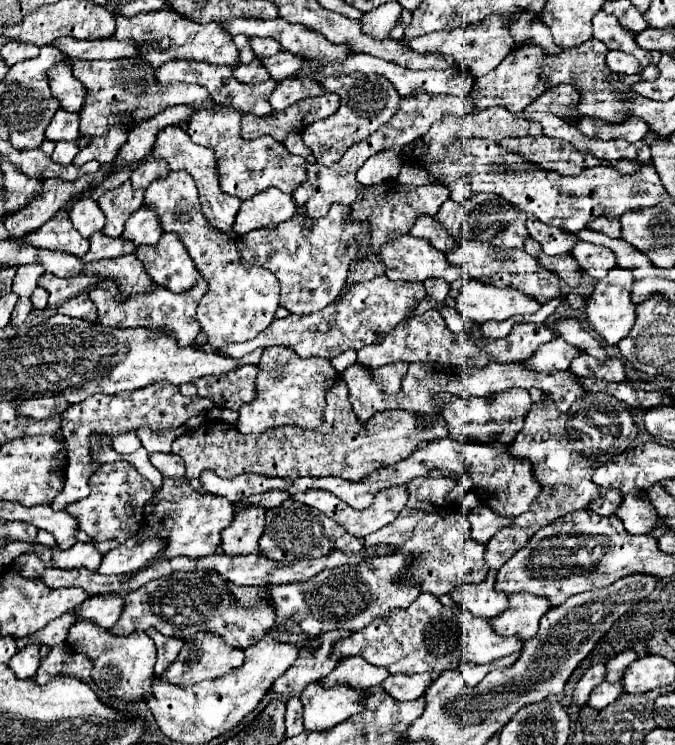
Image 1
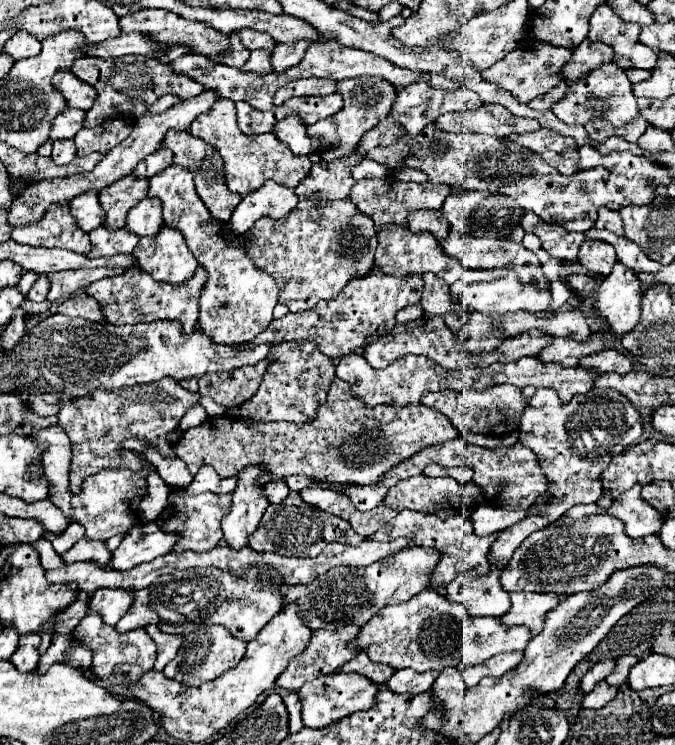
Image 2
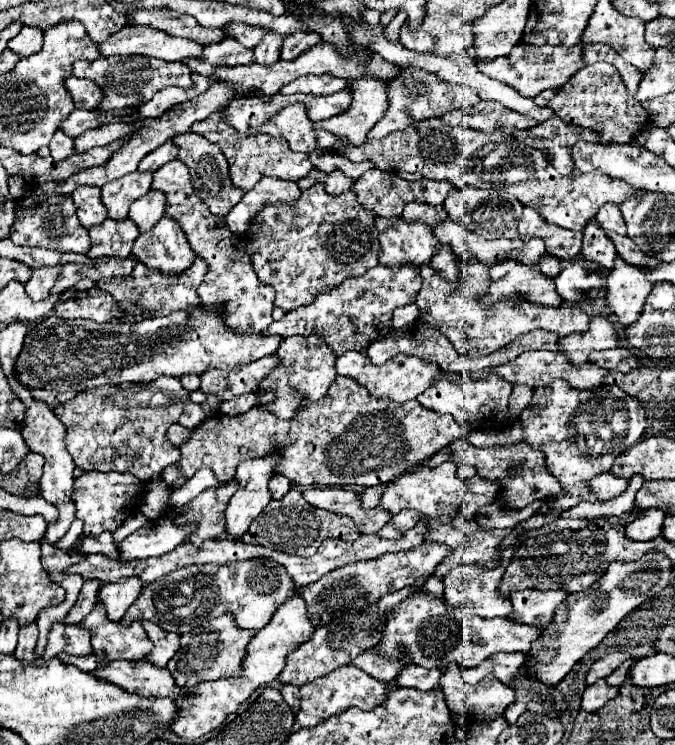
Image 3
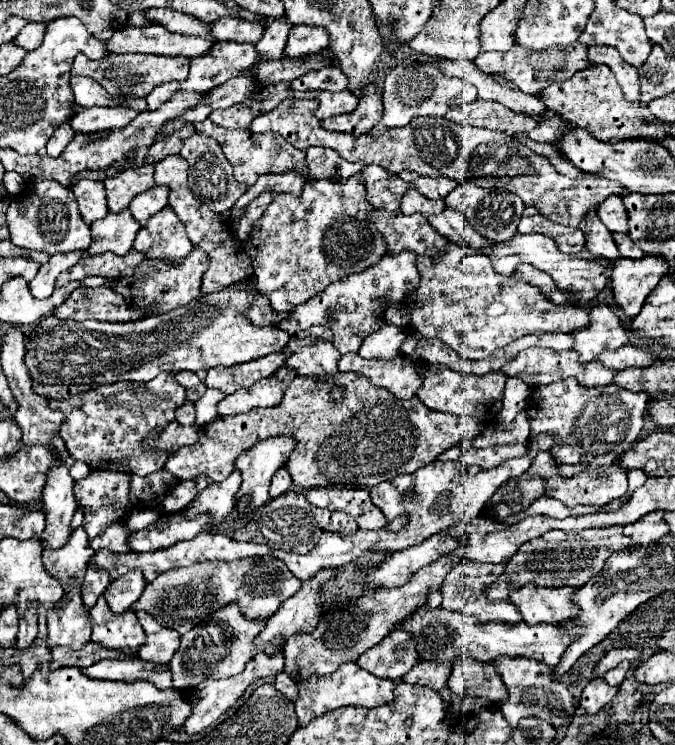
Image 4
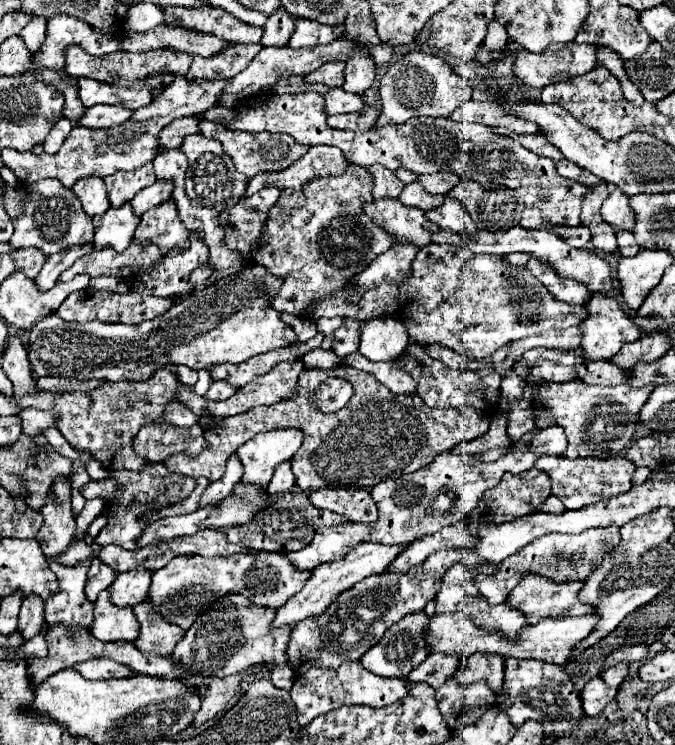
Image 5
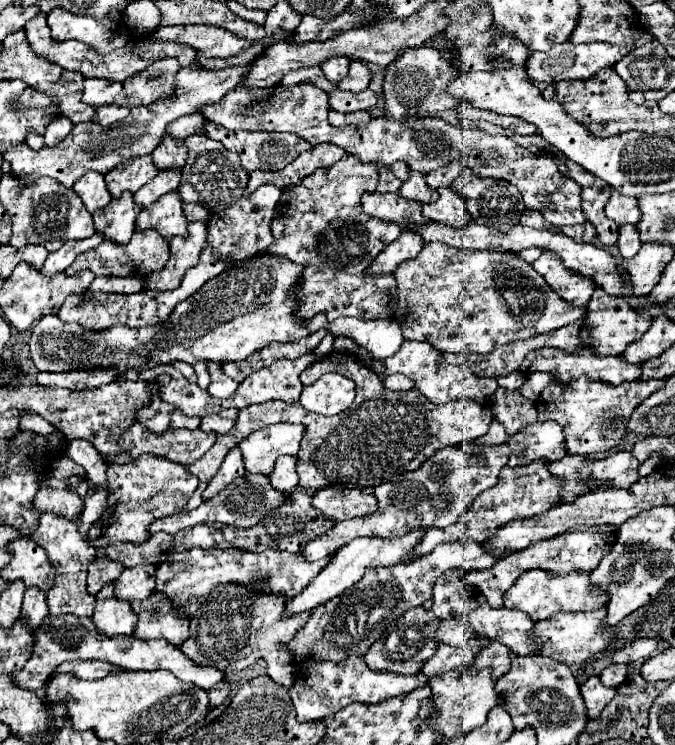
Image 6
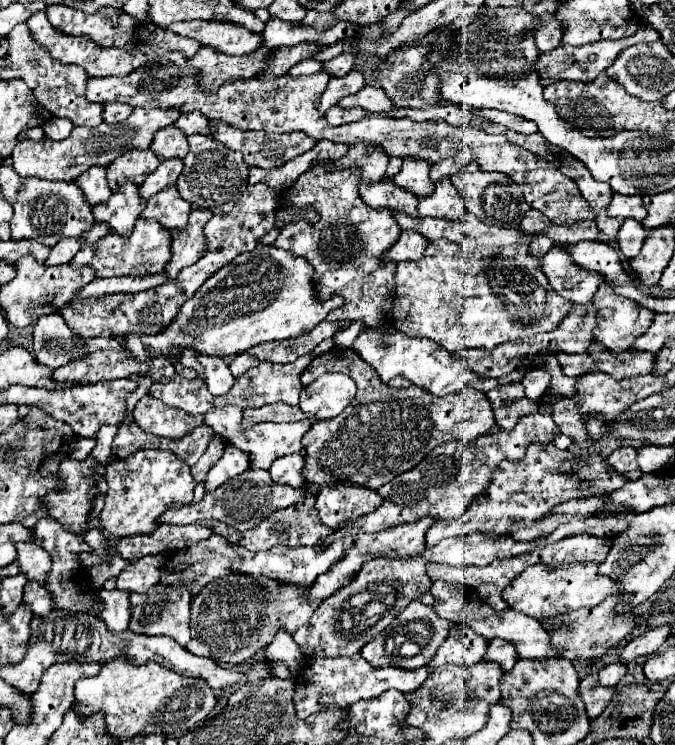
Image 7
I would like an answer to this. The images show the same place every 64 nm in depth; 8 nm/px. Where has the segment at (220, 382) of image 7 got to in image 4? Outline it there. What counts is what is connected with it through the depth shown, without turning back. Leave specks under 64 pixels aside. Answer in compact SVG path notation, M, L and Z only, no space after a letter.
M206 390L206 394L196 402L196 414L198 414L198 420L196 424L198 426L204 426L204 424L210 424L212 420L218 418L218 402L224 398L222 392L216 392L216 390Z

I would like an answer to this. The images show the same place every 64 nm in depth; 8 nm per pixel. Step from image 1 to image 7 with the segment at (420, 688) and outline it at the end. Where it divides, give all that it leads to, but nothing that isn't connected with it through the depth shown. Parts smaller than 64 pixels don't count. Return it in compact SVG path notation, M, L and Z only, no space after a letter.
M468 630L466 636L456 638L450 636L442 642L438 648L434 660L428 664L430 668L438 668L444 664L458 664L458 666L472 666L484 658L484 652L488 648L488 640L478 636L476 632Z

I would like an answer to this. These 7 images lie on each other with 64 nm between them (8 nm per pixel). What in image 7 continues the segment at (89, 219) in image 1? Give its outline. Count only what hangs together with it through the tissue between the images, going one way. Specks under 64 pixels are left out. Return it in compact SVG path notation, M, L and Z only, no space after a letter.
M88 168L88 172L84 172L84 176L80 176L74 184L84 192L84 198L90 206L106 202L112 194L106 182L106 168Z

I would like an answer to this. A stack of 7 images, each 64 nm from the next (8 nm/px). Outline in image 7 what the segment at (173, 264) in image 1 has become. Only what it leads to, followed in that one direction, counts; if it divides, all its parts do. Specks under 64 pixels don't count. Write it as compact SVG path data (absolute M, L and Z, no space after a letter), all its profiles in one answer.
M176 186L158 192L156 196L152 196L152 200L148 200L144 212L140 214L140 218L144 220L158 220L162 228L166 230L182 230L188 222L188 214L190 214L190 204L186 200L180 198Z

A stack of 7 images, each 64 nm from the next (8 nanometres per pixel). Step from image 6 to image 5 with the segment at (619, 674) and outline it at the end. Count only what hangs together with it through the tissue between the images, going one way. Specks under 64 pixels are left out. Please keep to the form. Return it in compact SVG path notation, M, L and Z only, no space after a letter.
M618 664L618 666L612 666L612 668L604 670L604 672L602 672L602 680L604 680L608 686L618 688L618 686L624 682L626 674L628 674L628 664Z

